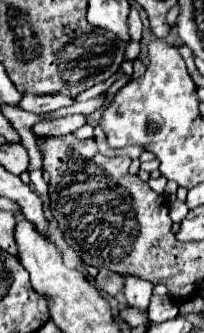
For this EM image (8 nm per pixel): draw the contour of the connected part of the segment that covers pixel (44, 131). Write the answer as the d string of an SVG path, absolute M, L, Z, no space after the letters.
M73 114L73 116L65 116L65 118L57 118L57 120L47 120L47 122L37 122L31 132L39 138L51 138L51 136L63 136L69 134L77 128L81 128L85 124L85 116L83 114Z

